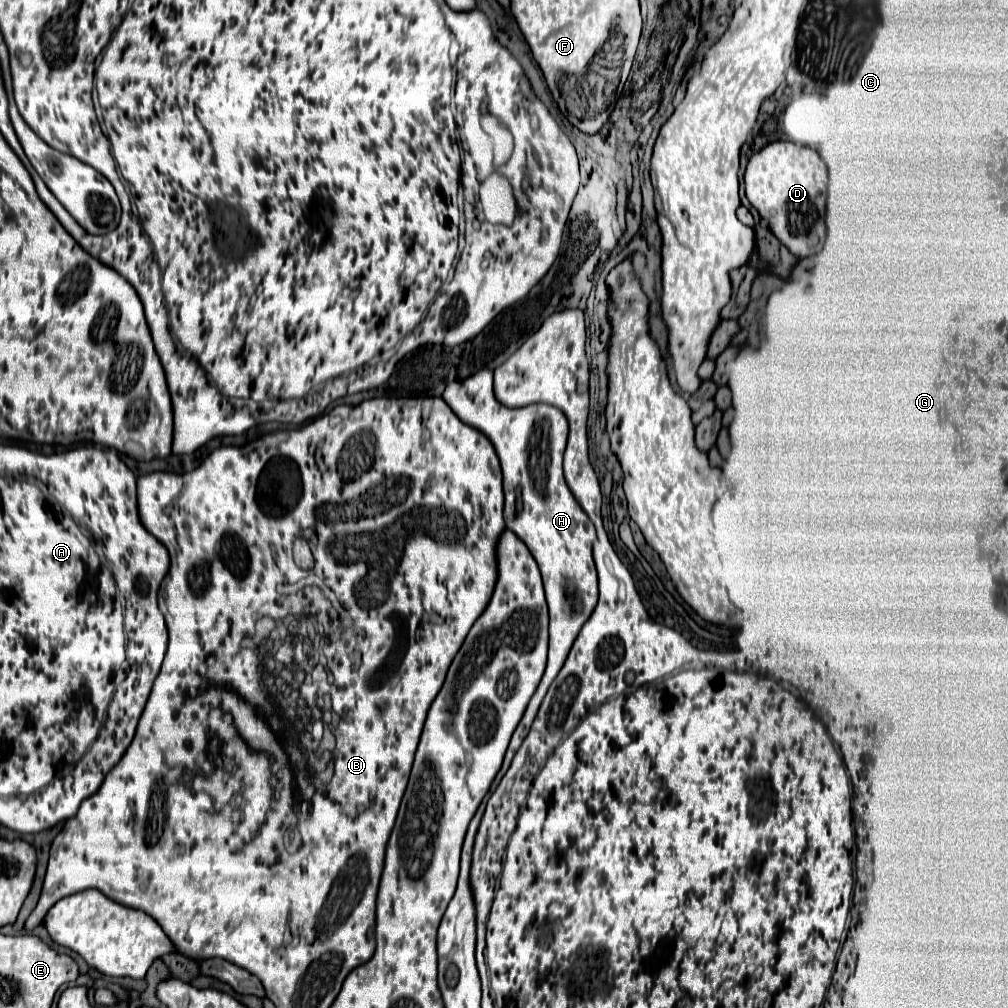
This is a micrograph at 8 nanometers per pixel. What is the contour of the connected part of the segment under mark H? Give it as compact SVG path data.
M489 368L479 370L477 374L469 376L465 382L451 382L445 392L443 392L443 400L449 404L449 408L461 418L461 422L477 428L479 432L483 432L495 446L497 456L501 460L501 468L503 468L503 490L505 490L505 524L511 532L515 532L529 548L529 552L533 554L533 558L539 564L541 576L543 576L543 586L545 586L545 596L547 596L547 604L549 604L549 616L551 616L551 624L549 624L549 662L547 662L547 670L543 674L543 680L537 688L537 692L533 694L525 716L521 718L511 744L507 748L505 754L505 762L503 768L497 776L497 780L493 782L493 786L499 782L499 778L503 776L503 772L509 768L517 748L521 746L523 738L527 736L531 722L539 710L539 704L549 688L549 684L555 680L555 676L559 674L573 640L577 638L581 626L589 620L593 608L597 605L597 571L593 564L593 556L591 556L591 542L595 540L595 526L593 522L587 518L587 514L579 508L577 500L573 498L571 490L565 484L563 478L563 452L565 452L565 444L567 444L567 418L565 414L549 404L531 404L525 408L507 408L503 406L495 394L493 394L493 372Z

